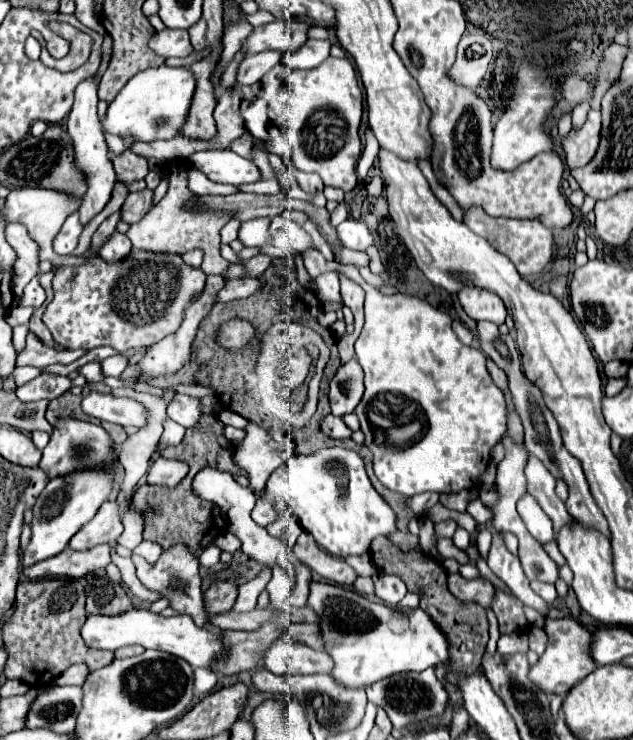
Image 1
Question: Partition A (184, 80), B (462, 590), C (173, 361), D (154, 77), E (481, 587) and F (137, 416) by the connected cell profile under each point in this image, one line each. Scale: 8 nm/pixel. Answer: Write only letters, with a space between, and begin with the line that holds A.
A D
B E
C
F

